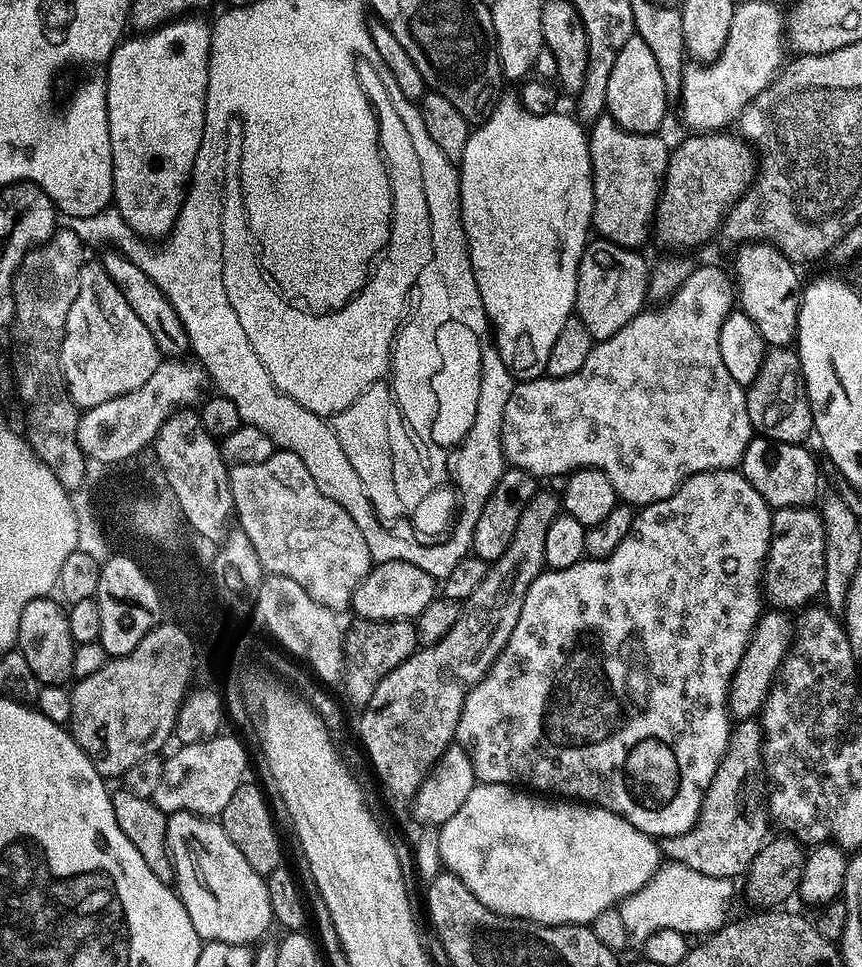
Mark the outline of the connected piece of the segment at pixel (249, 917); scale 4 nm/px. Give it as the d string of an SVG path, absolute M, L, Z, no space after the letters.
M193 812L171 813L166 826L166 842L168 855L172 858L174 891L186 914L190 914L190 922L194 922L194 930L198 930L201 941L252 946L268 927L273 927L267 879L260 876L250 862L246 862L246 854L242 854L242 850L230 842L230 834L226 834L219 819L196 816Z

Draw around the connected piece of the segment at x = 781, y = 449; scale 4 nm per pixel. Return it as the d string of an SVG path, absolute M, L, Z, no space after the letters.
M757 435L746 446L742 461L744 477L773 508L799 508L813 503L820 488L820 468L804 444L783 444Z

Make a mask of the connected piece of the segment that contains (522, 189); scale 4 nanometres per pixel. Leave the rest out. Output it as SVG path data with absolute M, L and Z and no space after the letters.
M507 94L499 97L498 103L492 110L492 115L479 125L469 135L466 142L463 160L459 161L460 170L460 205L462 206L462 226L466 230L468 239L468 253L470 266L474 270L474 282L478 282L478 294L482 294L482 306L486 306L486 314L490 321L491 331L496 332L494 343L502 354L502 362L512 371L513 376L521 381L534 380L546 373L546 362L550 358L550 350L562 331L562 326L574 314L576 307L576 271L578 262L590 243L590 229L592 228L592 207L594 206L594 190L592 189L592 154L588 149L589 133L585 125L576 119L575 115L563 116L560 110L553 110L544 116L535 116L525 111L515 95Z

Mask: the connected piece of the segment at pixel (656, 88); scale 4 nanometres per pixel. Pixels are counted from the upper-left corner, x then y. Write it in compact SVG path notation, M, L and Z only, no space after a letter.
M633 34L626 46L622 46L618 59L614 61L614 71L610 73L610 82L606 85L606 102L607 113L631 132L656 134L661 131L670 97L666 90L666 82L662 80L658 58L640 36Z

